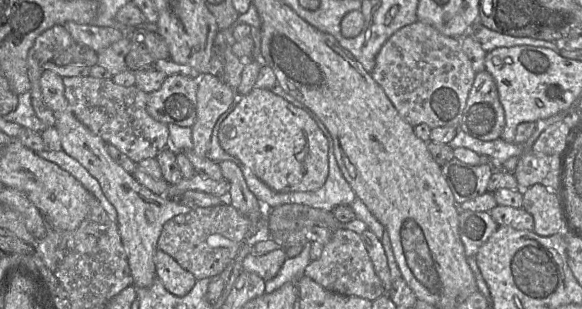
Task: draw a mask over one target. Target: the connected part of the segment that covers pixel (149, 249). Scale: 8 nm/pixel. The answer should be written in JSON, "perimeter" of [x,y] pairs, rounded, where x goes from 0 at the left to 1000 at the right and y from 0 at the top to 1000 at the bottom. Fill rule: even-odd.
{"perimeter":[[[74,227],[69,285],[77,337],[91,362],[95,411],[103,437],[107,485],[132,518],[170,592],[182,644],[201,686],[201,735],[215,806],[232,929],[254,932],[268,903],[265,825],[280,728],[297,702],[328,683],[328,670],[265,628],[242,599],[189,508],[182,460],[125,369],[110,307],[107,249],[86,227]]]}

